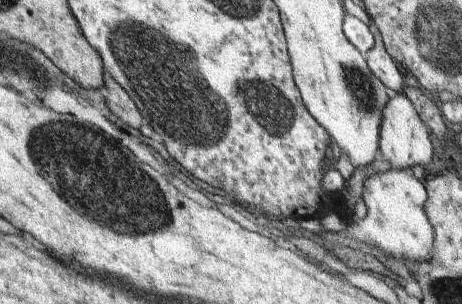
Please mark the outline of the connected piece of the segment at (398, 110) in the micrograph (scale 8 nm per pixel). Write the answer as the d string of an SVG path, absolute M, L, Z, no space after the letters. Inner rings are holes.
M390 93L382 111L380 150L385 160L395 169L410 169L414 165L427 165L433 157L429 129L417 113L414 103L403 93Z

